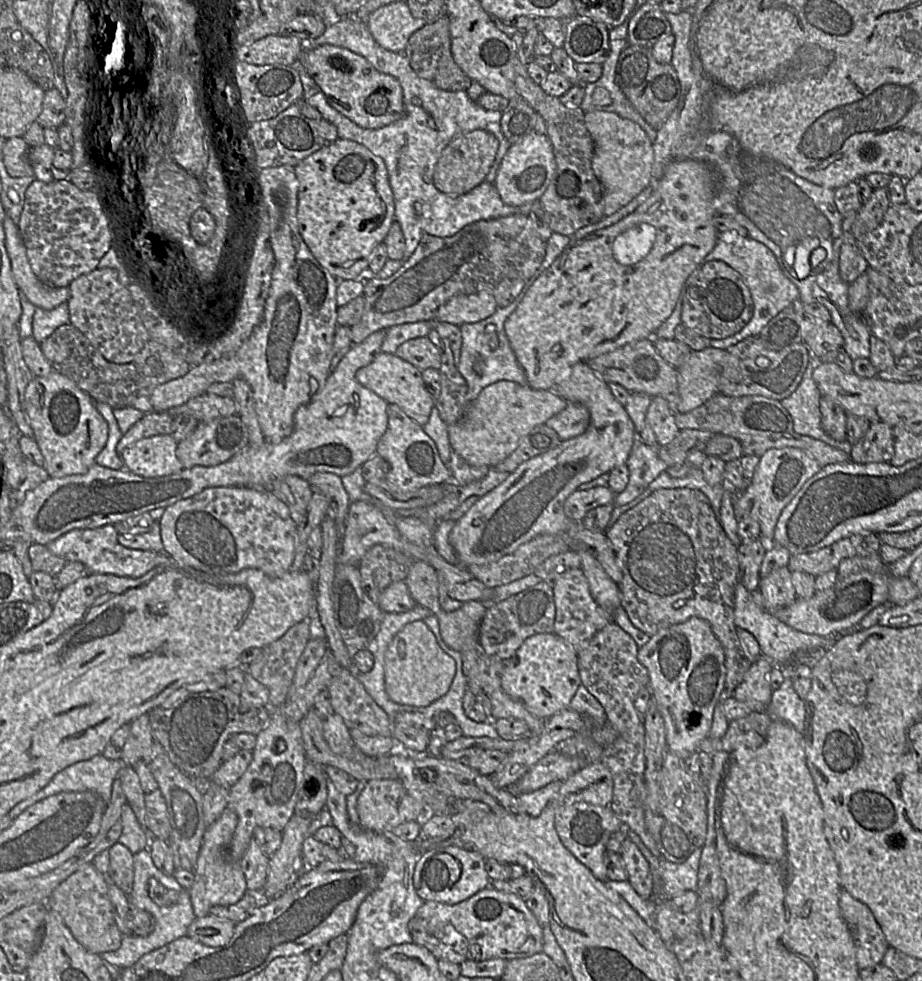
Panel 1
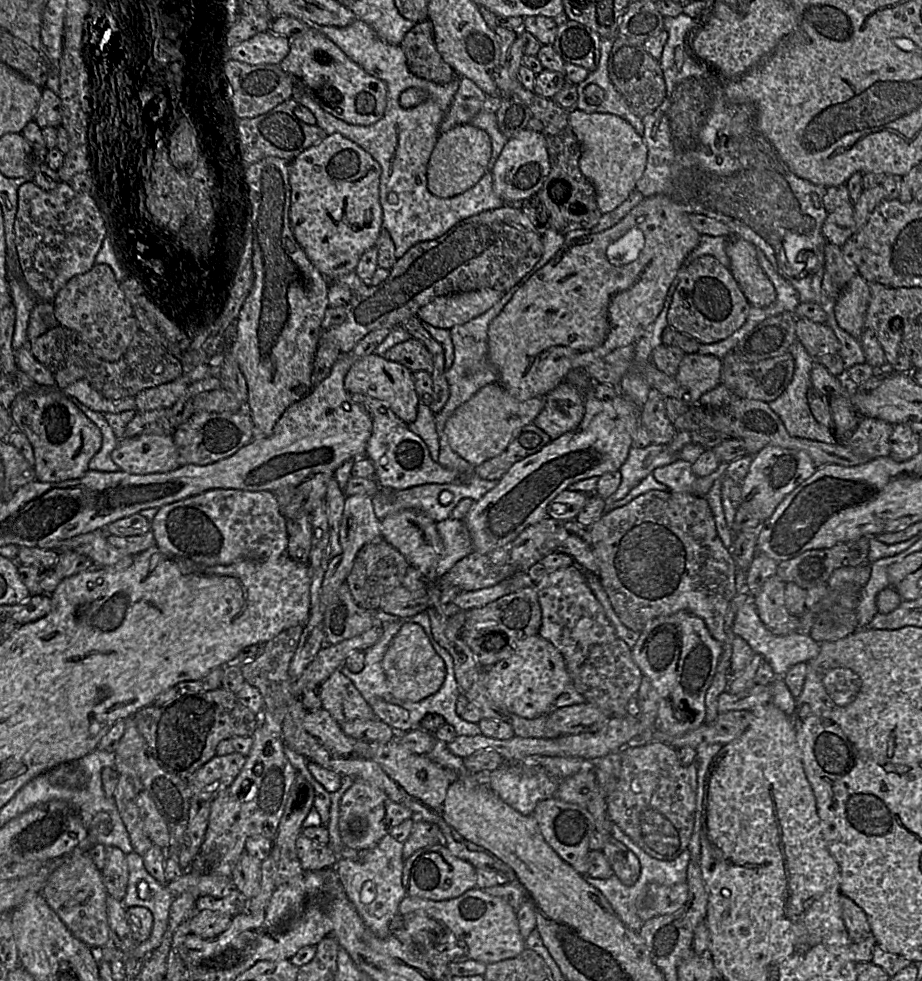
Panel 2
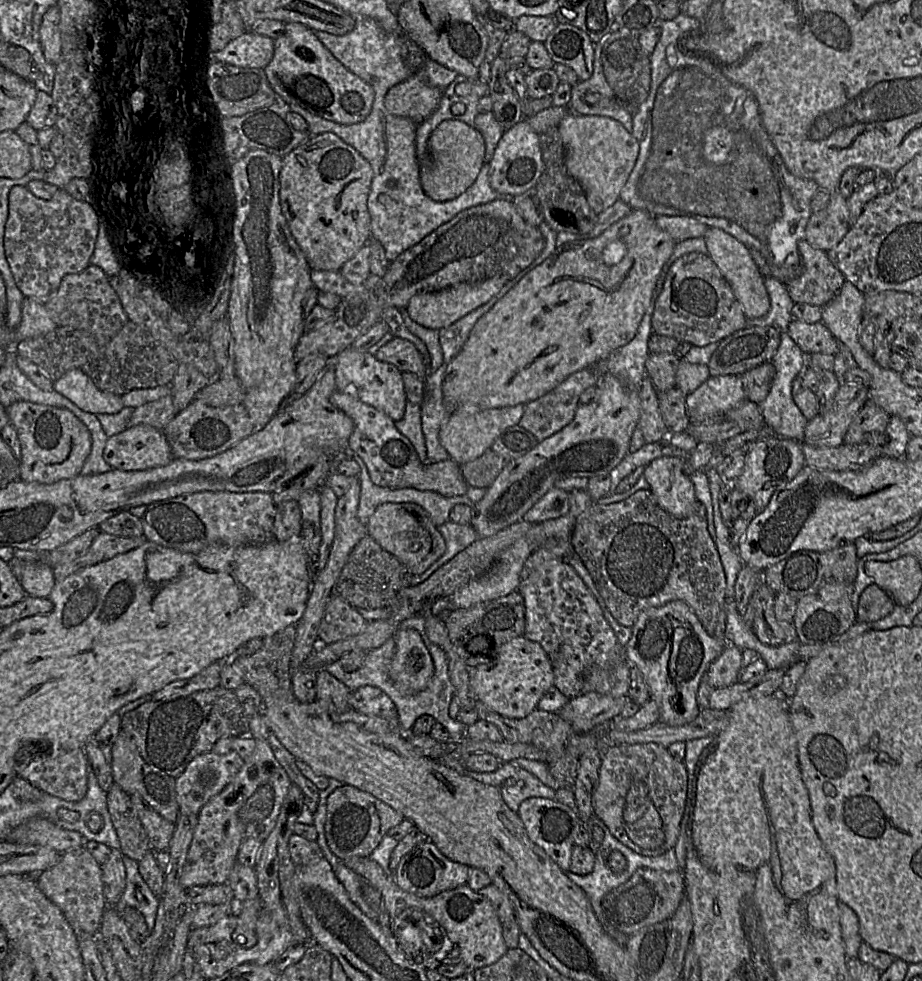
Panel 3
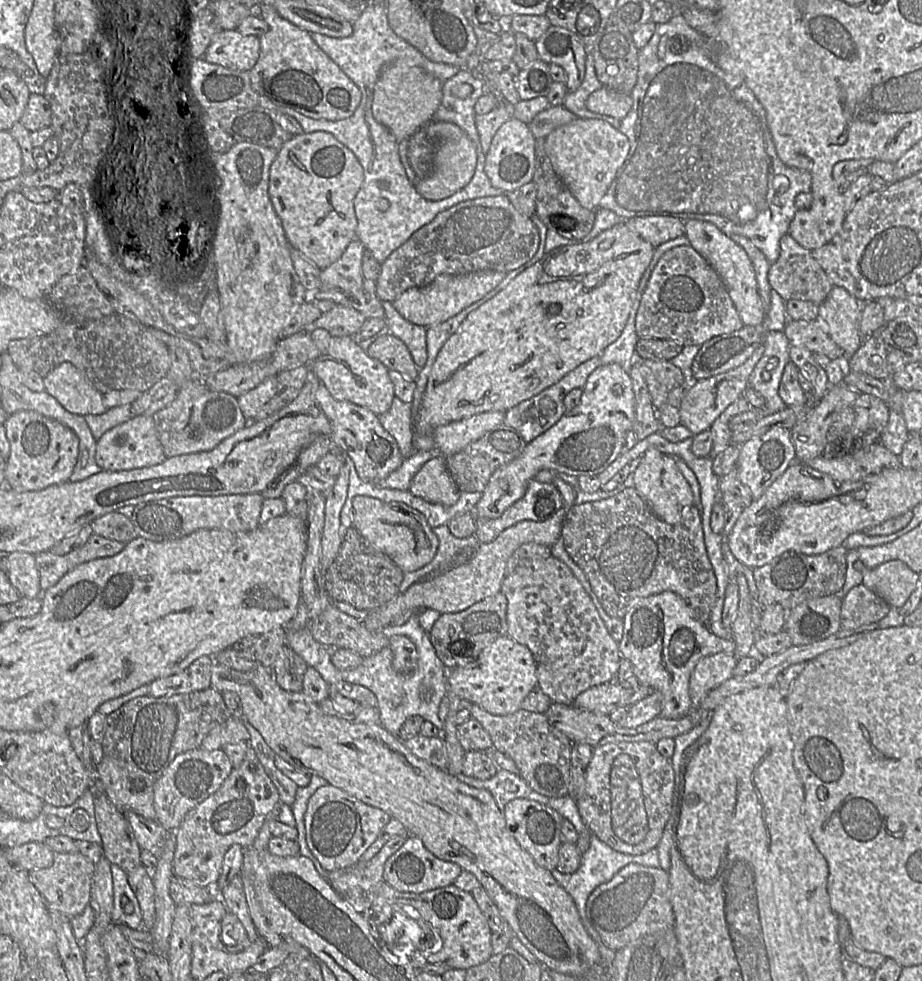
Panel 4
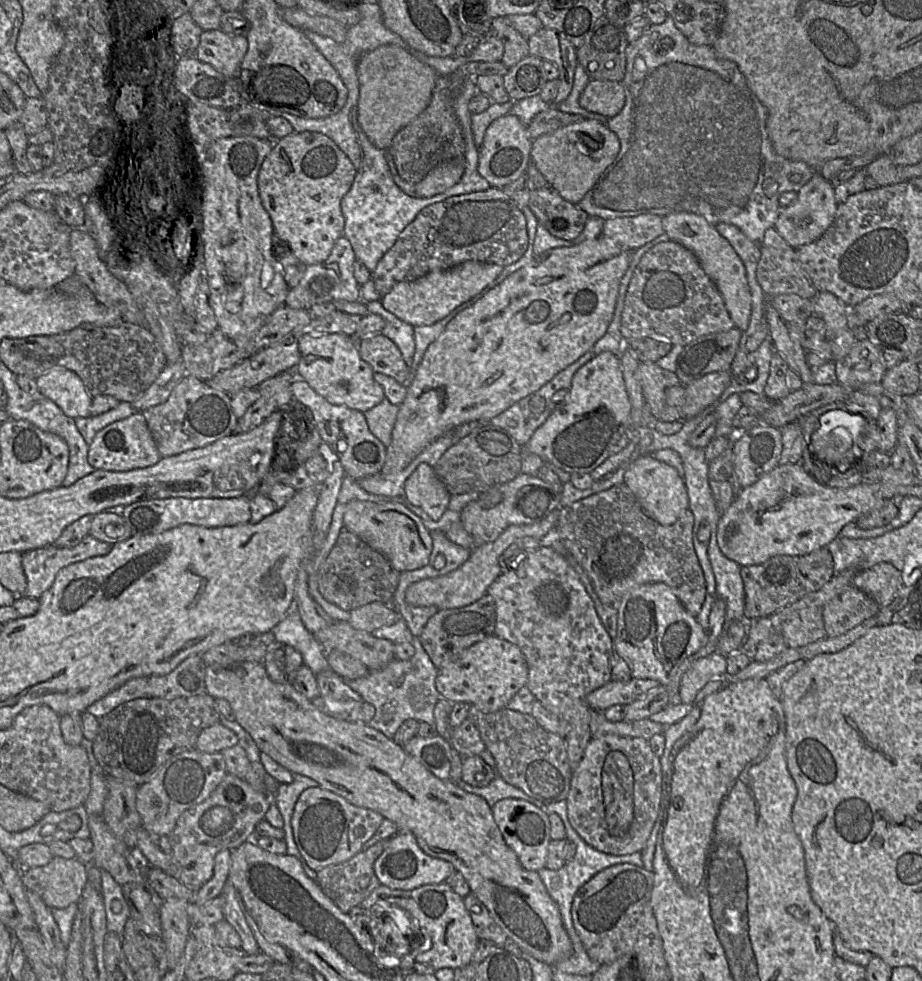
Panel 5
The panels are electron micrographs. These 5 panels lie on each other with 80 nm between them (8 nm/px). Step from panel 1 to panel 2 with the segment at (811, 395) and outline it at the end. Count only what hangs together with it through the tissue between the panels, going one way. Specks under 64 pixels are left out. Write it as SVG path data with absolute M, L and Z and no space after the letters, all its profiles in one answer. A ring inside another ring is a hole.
M795 341L789 349L795 360L795 370L793 378L785 391L775 400L769 402L770 408L780 417L787 432L794 437L807 438L815 441L835 444L842 443L835 436L834 432L824 425L820 424L813 416L808 401L807 392L811 387L810 373L814 366L814 358L807 352L805 347L799 341Z

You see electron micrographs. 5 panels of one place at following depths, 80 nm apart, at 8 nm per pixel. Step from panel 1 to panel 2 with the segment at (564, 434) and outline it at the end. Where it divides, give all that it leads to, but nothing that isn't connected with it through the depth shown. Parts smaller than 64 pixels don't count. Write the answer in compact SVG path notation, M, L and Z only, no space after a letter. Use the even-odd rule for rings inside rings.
M562 381L543 398L545 402L544 407L533 421L533 424L546 432L552 440L575 430L583 420L585 411L584 395L565 381Z

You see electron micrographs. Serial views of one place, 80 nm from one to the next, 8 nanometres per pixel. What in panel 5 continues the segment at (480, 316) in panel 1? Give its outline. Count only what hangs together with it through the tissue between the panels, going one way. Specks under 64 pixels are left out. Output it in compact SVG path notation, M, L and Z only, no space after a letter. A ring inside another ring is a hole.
M467 261L449 269L430 272L413 281L399 282L380 301L387 311L413 327L432 325L481 293L502 270L503 267L497 264Z

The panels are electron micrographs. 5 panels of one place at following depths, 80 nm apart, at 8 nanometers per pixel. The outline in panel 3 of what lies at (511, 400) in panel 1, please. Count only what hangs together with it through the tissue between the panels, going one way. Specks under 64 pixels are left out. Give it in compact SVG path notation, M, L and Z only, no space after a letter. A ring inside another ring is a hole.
M524 404L502 408L479 409L477 407L457 408L439 432L439 441L449 458L459 465L480 457L502 431L518 425L524 412Z

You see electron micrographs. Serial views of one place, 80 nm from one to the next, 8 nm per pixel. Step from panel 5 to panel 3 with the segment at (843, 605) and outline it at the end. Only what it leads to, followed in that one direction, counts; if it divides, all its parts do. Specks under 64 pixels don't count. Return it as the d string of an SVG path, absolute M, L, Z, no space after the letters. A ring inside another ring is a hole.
M876 584L866 587L855 609L856 622L872 623L889 615L896 606L893 598Z

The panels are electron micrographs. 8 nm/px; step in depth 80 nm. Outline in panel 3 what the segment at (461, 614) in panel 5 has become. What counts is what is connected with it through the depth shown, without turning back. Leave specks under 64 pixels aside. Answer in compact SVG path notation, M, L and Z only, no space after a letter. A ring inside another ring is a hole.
M518 591L489 600L468 609L454 610L444 620L449 639L457 655L473 668L492 660L495 647L523 636L525 630L524 600Z

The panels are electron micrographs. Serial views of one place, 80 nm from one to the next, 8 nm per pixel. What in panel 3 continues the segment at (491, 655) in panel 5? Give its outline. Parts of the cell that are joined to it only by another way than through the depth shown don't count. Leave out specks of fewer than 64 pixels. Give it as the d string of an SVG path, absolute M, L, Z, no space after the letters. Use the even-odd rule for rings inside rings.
M524 636L495 647L492 660L470 668L470 689L475 699L509 718L524 718L537 709L539 700L553 687L551 662L540 644Z

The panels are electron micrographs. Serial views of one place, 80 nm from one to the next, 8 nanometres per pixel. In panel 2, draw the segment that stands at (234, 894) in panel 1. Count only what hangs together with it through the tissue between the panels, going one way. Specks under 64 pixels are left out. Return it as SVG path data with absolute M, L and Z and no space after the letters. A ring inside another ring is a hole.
M189 868L176 880L167 882L166 888L175 898L170 907L169 926L171 934L179 923L186 918L189 922L197 909L196 900L201 896L224 897L234 888L231 876L217 873L200 872L198 868Z

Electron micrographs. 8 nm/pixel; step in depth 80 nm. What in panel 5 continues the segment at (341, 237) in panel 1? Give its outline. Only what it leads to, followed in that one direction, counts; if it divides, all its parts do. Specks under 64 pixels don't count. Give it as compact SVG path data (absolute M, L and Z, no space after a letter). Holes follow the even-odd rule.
M294 132L273 143L273 148L264 159L257 175L258 192L261 203L271 218L274 234L289 245L302 264L314 265L324 262L335 242L343 236L345 221L341 200L350 190L355 175L356 170L351 160L324 134Z

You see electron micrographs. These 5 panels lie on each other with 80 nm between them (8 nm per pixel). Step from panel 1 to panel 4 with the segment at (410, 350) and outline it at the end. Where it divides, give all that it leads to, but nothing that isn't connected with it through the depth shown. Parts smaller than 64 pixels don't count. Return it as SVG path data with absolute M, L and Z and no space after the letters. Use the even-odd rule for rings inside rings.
M387 331L376 335L369 342L360 343L365 346L367 354L380 361L389 371L399 372L405 379L414 381L420 368L405 345L399 338Z

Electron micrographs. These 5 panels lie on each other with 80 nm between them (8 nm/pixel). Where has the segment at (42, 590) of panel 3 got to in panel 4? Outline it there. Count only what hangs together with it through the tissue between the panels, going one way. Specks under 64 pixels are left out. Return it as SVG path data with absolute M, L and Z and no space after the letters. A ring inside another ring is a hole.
M25 552L9 553L7 575L21 597L37 598L42 595L35 555Z

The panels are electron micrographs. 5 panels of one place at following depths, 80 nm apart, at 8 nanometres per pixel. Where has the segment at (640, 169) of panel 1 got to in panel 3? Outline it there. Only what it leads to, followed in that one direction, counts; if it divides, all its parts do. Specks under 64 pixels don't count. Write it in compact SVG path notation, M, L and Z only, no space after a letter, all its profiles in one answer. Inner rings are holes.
M569 113L558 125L568 173L582 186L588 204L599 215L619 200L638 159L639 141L617 120Z

